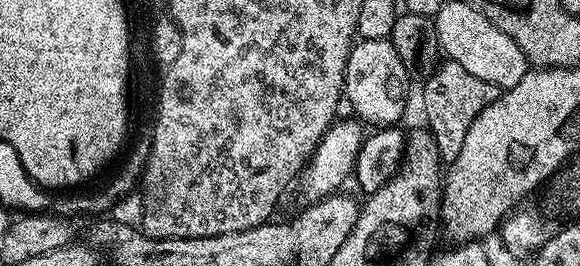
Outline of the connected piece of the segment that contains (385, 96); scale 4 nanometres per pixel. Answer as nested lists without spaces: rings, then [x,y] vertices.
[[[361,38],[349,51],[345,65],[344,97],[347,106],[354,110],[356,117],[362,123],[373,128],[397,126],[400,118],[405,114],[405,101],[409,98],[409,83],[411,77],[407,68],[403,66],[395,44],[389,38],[371,40]]]

